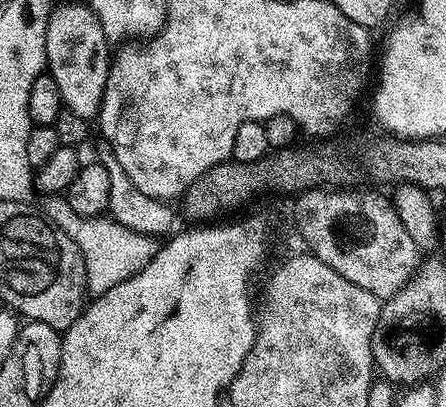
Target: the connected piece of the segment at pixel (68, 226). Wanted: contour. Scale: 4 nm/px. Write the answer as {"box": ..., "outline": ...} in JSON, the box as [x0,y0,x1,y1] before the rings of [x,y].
{"box":[44,198,155,297],"outline":[[[50,198],[46,201],[44,212],[50,223],[64,230],[64,234],[68,234],[68,238],[72,238],[80,250],[84,288],[91,297],[112,290],[112,286],[120,286],[120,282],[135,276],[154,257],[155,237],[133,232],[105,215],[78,216],[66,198]]]}

